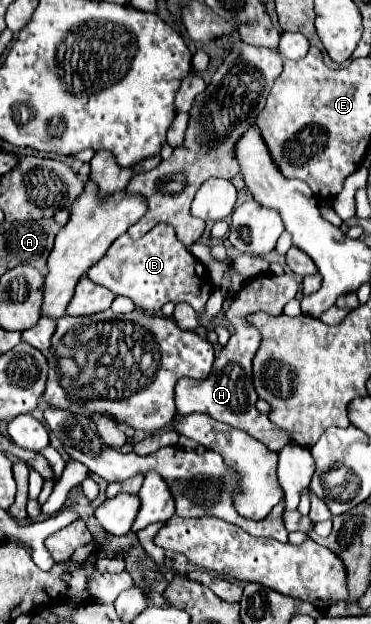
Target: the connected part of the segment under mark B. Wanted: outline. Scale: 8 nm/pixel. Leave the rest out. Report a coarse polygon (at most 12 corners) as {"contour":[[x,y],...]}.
{"contour":[[170,224],[122,234],[92,282],[160,312],[202,316],[214,288]]}

